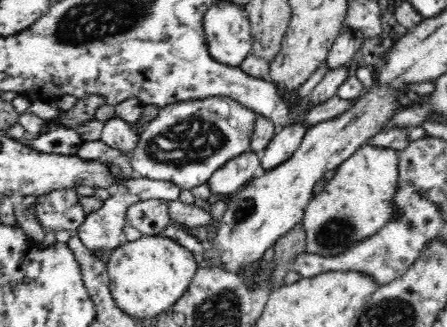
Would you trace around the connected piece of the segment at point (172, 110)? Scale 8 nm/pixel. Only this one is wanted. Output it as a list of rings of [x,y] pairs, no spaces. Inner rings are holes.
[[[224,96],[164,105],[164,107],[159,107],[156,117],[145,123],[137,132],[135,146],[129,151],[129,165],[140,177],[169,181],[183,190],[191,190],[193,187],[208,182],[214,171],[220,169],[230,159],[251,151],[250,141],[258,115],[259,113],[248,109],[244,104]]]

